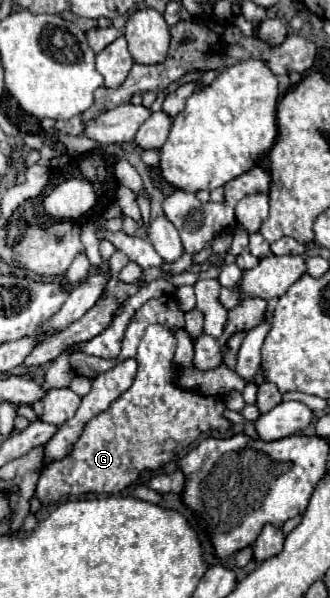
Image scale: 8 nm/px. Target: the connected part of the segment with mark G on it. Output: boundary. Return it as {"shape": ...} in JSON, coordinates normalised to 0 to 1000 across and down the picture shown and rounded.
{"shape":[[[455,543],[442,550],[412,594],[418,627],[400,647],[315,691],[261,707],[212,761],[158,771],[121,791],[109,831],[127,844],[158,841],[158,834],[176,838],[261,824],[364,824],[394,808],[412,808],[424,791],[509,774],[539,751],[570,747],[606,724],[636,717],[685,721],[697,714],[697,704],[673,694],[679,674],[667,664],[618,664],[527,644],[533,617],[515,607],[527,584],[533,567],[509,550],[491,543]]]}

